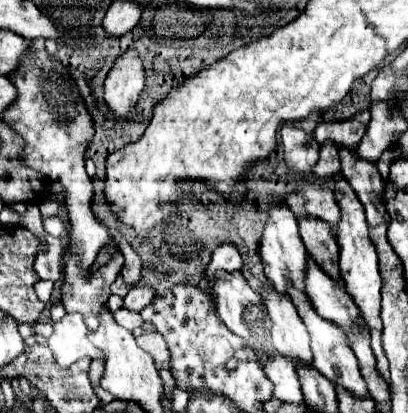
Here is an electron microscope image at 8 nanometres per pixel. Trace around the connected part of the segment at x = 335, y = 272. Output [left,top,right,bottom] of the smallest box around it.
[299,219,339,277]

